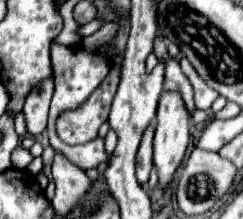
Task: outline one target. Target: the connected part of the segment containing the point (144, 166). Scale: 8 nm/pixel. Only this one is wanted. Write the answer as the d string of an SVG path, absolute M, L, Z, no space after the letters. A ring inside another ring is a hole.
M152 122L144 134L142 134L142 142L140 142L140 150L136 156L136 176L138 182L144 186L150 178L150 170L153 166L153 138L155 132L155 124Z

